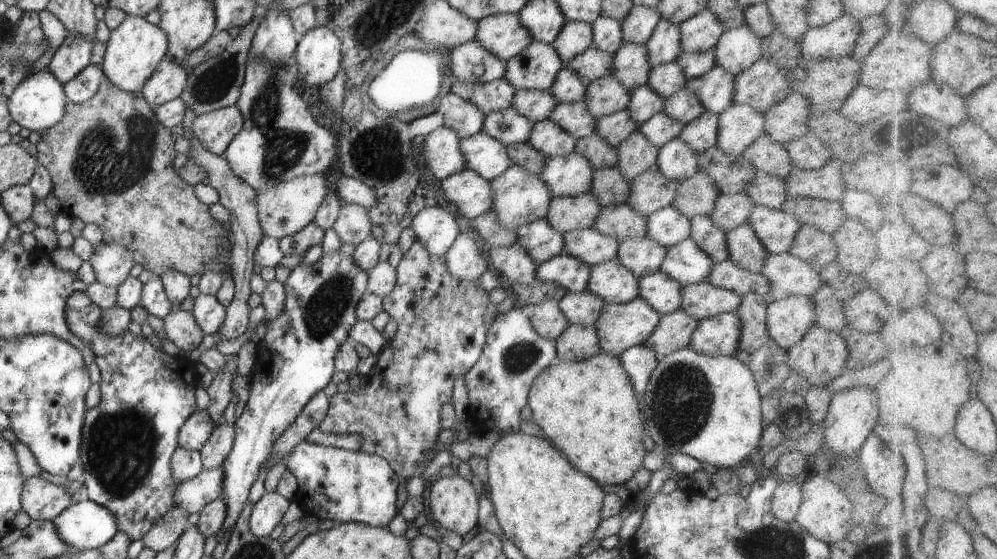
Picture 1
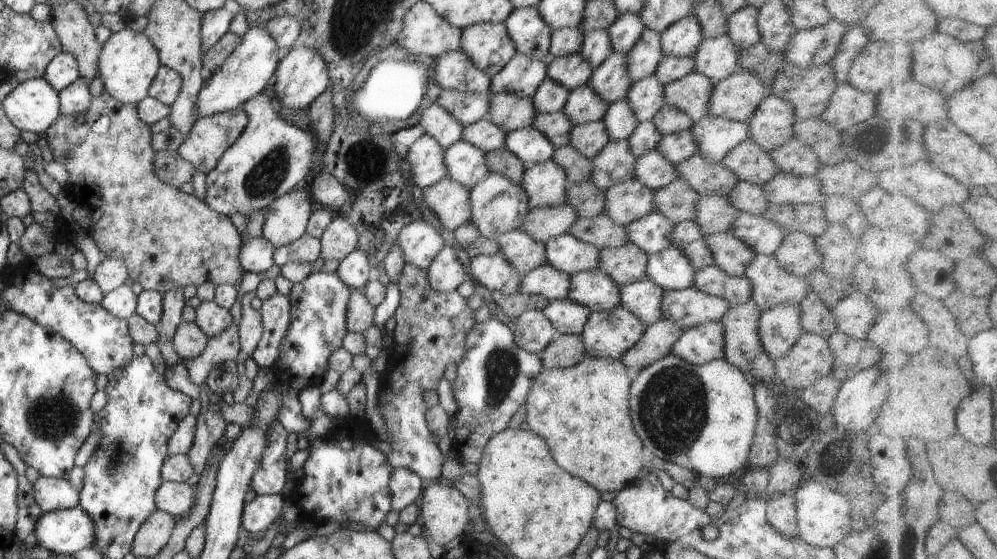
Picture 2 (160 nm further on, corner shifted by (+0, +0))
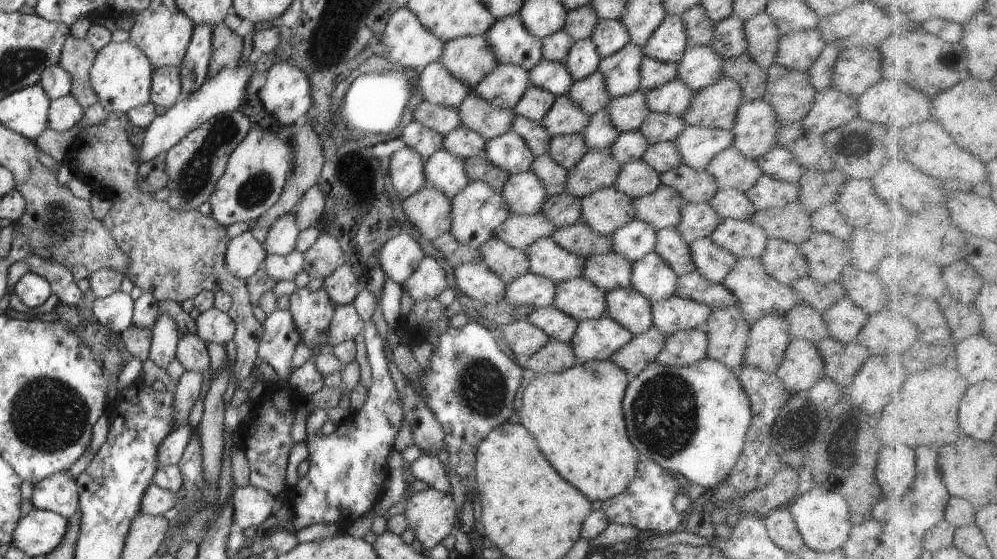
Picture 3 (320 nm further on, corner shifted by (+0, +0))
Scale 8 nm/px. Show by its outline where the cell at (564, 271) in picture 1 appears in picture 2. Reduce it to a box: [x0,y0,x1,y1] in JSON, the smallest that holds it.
[519,263,571,301]

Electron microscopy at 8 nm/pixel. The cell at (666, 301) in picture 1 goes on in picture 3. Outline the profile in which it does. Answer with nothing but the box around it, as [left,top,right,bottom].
[605,287,653,335]

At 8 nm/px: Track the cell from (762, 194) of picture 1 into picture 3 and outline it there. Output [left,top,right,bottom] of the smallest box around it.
[708,188,756,221]

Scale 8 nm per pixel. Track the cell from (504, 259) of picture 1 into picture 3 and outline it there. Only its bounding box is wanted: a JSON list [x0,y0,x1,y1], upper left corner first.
[453,262,506,304]

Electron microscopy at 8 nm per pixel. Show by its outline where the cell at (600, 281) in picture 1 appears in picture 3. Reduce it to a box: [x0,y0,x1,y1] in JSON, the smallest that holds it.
[553,277,605,322]

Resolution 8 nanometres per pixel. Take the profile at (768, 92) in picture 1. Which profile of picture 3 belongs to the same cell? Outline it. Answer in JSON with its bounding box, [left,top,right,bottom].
[681,78,744,130]

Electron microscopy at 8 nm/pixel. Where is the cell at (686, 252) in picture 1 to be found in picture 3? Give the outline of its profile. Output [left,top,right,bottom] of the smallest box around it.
[631,253,676,302]

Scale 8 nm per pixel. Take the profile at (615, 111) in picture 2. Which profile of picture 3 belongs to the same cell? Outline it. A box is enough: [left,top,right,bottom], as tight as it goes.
[580,110,621,149]

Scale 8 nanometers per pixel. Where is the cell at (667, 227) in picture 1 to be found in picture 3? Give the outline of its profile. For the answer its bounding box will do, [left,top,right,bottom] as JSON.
[610,219,657,262]

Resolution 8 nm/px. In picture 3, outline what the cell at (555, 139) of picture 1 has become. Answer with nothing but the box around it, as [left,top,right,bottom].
[483,131,535,175]

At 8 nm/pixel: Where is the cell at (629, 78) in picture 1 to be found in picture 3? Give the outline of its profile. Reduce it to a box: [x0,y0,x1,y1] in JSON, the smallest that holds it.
[566,71,612,116]

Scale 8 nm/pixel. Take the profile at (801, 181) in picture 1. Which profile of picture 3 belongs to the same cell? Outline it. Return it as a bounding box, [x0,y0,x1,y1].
[745,174,802,211]

